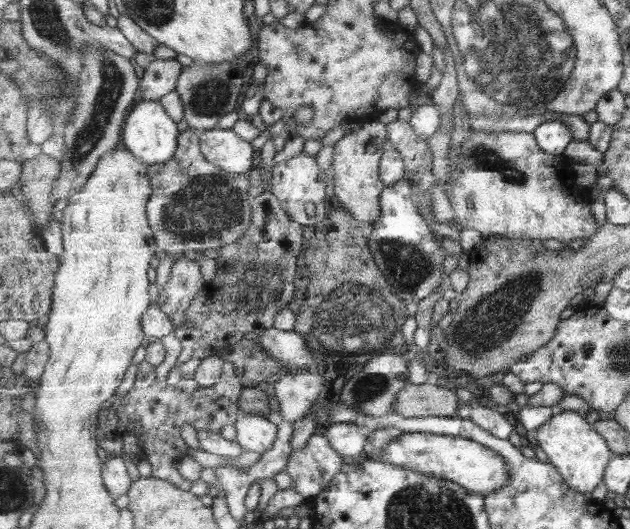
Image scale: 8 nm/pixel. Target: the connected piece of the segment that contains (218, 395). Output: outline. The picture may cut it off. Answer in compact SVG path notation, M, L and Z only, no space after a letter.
M146 360L140 362L132 388L123 396L115 394L103 409L117 414L114 437L117 436L123 442L122 454L148 460L153 466L155 477L188 491L192 488L192 481L184 478L178 470L178 462L188 454L188 446L182 438L184 424L193 426L197 432L208 430L219 433L224 426L237 423L243 415L239 401L245 387L242 380L235 375L224 382L217 382L213 387L199 386L193 393L184 392L177 385L160 382L157 379L157 369Z

